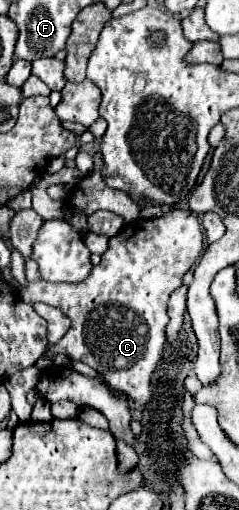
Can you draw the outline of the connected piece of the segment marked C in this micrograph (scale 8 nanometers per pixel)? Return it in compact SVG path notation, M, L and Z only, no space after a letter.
M172 209L160 219L136 219L124 229L110 237L108 249L102 255L98 267L80 283L28 283L20 289L20 297L28 303L46 303L62 309L70 319L70 331L52 347L52 353L66 353L72 361L82 361L96 369L102 379L114 387L122 389L136 405L148 407L152 401L152 373L158 365L164 341L164 327L168 321L166 303L172 291L182 285L184 273L188 273L204 249L204 235L196 213L184 209Z

